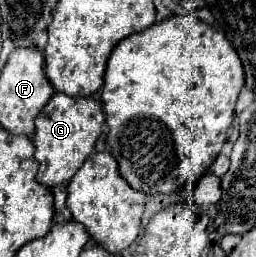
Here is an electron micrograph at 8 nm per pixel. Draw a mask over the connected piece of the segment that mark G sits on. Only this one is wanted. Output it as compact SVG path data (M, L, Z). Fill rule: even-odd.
M56 92L36 118L36 134L32 136L36 148L34 156L40 164L36 180L46 188L70 182L74 172L92 154L94 144L102 132L102 126L104 112L98 102L94 102L92 98L70 98L66 94Z

